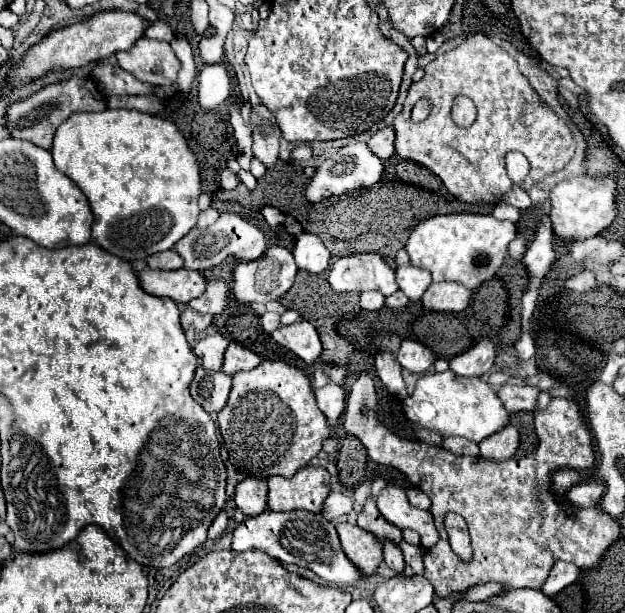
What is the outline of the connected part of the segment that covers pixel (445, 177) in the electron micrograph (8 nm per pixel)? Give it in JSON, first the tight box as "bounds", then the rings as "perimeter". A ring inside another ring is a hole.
{"bounds":[393,35,575,203],"perimeter":[[[473,35],[463,45],[437,55],[427,67],[421,81],[413,83],[401,113],[393,121],[395,155],[411,159],[433,171],[445,189],[459,201],[497,203],[513,187],[505,171],[505,153],[519,151],[527,157],[531,169],[521,189],[563,169],[575,153],[571,129],[541,101],[527,77],[519,73],[515,59],[495,45],[487,35]],[[465,95],[477,107],[477,119],[471,127],[457,127],[451,119],[453,99]],[[427,97],[431,113],[425,121],[413,123],[413,105]]]}

